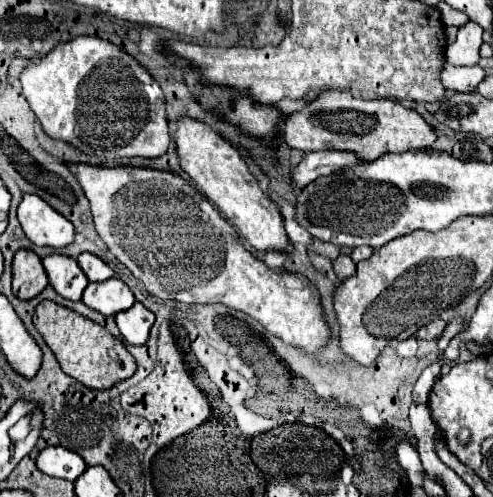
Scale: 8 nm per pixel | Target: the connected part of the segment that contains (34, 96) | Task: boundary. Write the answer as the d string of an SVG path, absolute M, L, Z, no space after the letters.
M75 37L67 43L59 43L51 53L33 61L21 73L23 95L39 119L45 135L51 139L65 141L77 147L85 155L99 157L101 161L115 161L123 157L161 157L169 145L171 135L165 117L165 97L157 81L141 67L131 55L121 51L117 45L99 37Z

